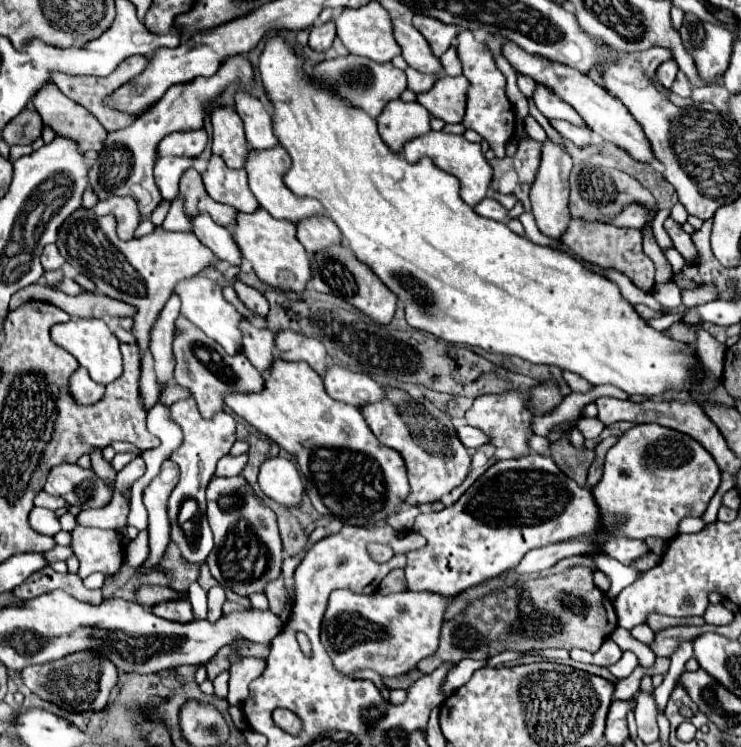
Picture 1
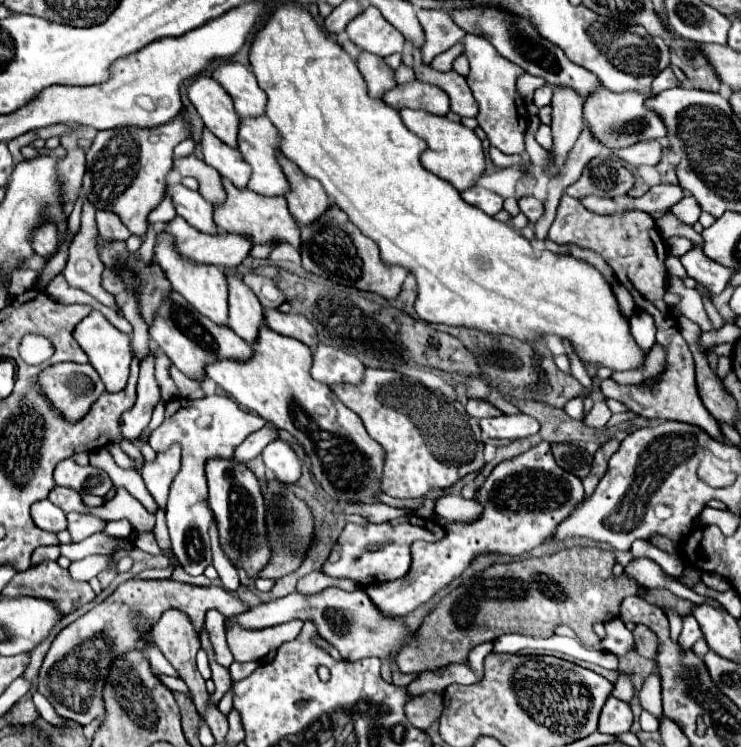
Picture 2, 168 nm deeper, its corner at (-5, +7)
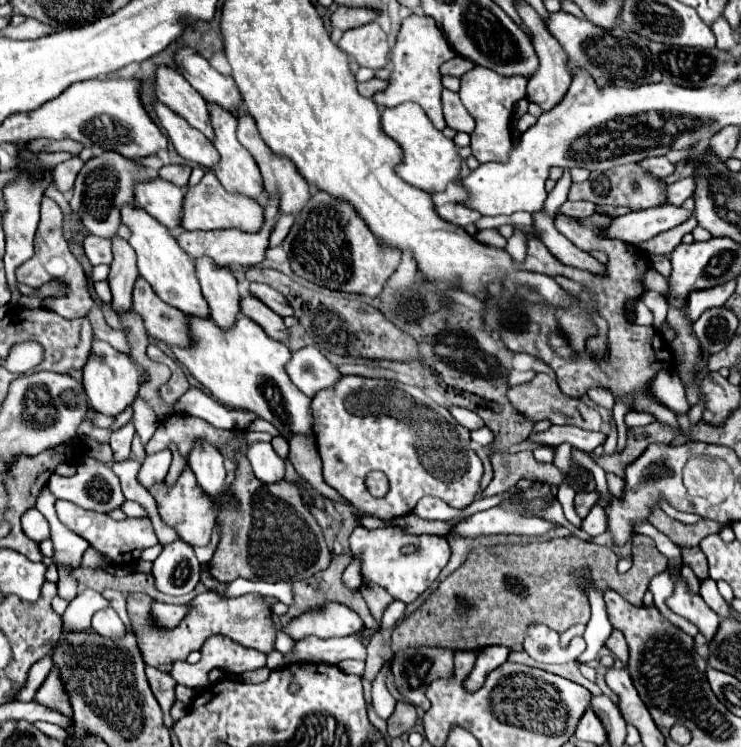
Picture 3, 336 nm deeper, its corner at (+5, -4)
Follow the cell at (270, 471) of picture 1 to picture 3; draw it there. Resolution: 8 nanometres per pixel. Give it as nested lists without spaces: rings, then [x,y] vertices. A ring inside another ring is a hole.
[[[249,443],[247,459],[255,477],[263,483],[277,483],[285,477],[285,461],[273,451],[271,443]]]

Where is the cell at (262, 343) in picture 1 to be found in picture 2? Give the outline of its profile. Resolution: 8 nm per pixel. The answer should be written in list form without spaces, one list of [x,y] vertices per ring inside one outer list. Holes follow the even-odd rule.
[[[229,272],[229,328],[247,344],[259,338],[259,328],[265,322],[263,306],[257,296],[243,284],[241,276]]]

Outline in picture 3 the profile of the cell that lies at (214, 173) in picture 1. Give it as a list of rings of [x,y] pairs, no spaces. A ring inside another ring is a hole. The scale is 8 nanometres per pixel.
[[[153,99],[153,111],[181,157],[199,163],[205,169],[211,169],[219,161],[219,153],[213,149],[211,141],[201,131],[193,129],[183,117],[173,113],[157,99]]]

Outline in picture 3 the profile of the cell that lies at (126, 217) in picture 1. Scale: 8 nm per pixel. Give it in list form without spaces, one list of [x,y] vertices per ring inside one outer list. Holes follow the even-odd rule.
[[[89,235],[85,239],[85,255],[89,259],[91,265],[109,265],[113,261],[113,253],[111,253],[111,243],[109,239],[101,239],[101,237],[95,237],[95,235]]]

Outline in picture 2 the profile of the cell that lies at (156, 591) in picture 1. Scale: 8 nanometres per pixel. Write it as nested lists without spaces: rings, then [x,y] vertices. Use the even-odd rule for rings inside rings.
[[[131,578],[123,582],[105,602],[91,608],[55,636],[39,670],[37,692],[41,692],[51,702],[59,716],[71,718],[83,726],[87,726],[93,718],[103,716],[103,688],[107,686],[107,672],[111,664],[117,656],[123,656],[135,648],[141,634],[151,630],[159,616],[169,608],[187,612],[195,624],[195,630],[199,632],[209,608],[217,608],[225,618],[229,618],[237,612],[245,612],[247,604],[217,586],[195,586],[171,578]]]

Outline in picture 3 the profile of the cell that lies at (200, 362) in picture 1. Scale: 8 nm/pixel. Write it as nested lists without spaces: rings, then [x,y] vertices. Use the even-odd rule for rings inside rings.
[[[137,277],[133,285],[133,309],[143,317],[147,335],[167,343],[169,347],[189,345],[187,315],[171,305],[165,305],[143,277]]]

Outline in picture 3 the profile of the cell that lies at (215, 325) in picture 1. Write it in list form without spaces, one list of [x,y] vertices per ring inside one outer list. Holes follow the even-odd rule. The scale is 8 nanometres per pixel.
[[[123,205],[121,207],[121,223],[131,229],[129,245],[137,253],[137,267],[139,275],[149,281],[153,291],[169,305],[181,309],[183,313],[197,315],[197,317],[209,317],[209,307],[205,305],[199,281],[195,277],[193,259],[181,251],[175,237],[165,229],[163,223],[157,223],[145,209],[139,209],[137,205]]]

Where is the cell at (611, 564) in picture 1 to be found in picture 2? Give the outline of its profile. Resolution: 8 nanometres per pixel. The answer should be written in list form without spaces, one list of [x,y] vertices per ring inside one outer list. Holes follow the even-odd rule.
[[[637,558],[631,560],[625,570],[625,576],[631,576],[635,582],[647,586],[647,588],[665,588],[669,592],[673,592],[679,598],[687,598],[687,600],[696,603],[707,603],[719,610],[725,610],[724,607],[716,600],[695,594],[693,590],[689,590],[687,586],[683,586],[681,582],[677,582],[675,578],[669,578],[653,560],[649,558]]]

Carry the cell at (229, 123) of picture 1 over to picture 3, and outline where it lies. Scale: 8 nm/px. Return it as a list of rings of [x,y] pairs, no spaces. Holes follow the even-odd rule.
[[[165,65],[157,67],[155,95],[171,111],[177,111],[177,115],[185,117],[185,121],[195,129],[199,129],[207,139],[213,139],[207,103],[205,99],[201,99],[201,95],[197,95],[197,91],[193,91],[193,87],[189,87],[189,83],[183,79],[181,73]]]

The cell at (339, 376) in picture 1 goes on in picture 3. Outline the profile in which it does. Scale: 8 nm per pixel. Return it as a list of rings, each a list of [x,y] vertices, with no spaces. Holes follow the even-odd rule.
[[[303,347],[293,351],[291,361],[287,363],[287,375],[307,397],[313,397],[317,391],[337,383],[341,373],[329,359],[315,347]]]

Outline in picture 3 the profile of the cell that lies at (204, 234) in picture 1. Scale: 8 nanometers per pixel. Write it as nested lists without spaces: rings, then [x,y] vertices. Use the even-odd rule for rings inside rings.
[[[155,175],[149,181],[135,185],[135,201],[149,215],[159,219],[165,227],[169,227],[169,229],[179,227],[181,203],[183,203],[183,189],[181,187]]]

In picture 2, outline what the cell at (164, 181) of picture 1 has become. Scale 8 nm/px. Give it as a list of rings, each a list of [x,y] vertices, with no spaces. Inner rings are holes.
[[[165,196],[161,200],[161,204],[149,214],[149,222],[151,224],[157,224],[157,226],[163,226],[165,222],[169,222],[173,218],[175,218],[175,206],[171,204],[171,198],[169,196]]]

